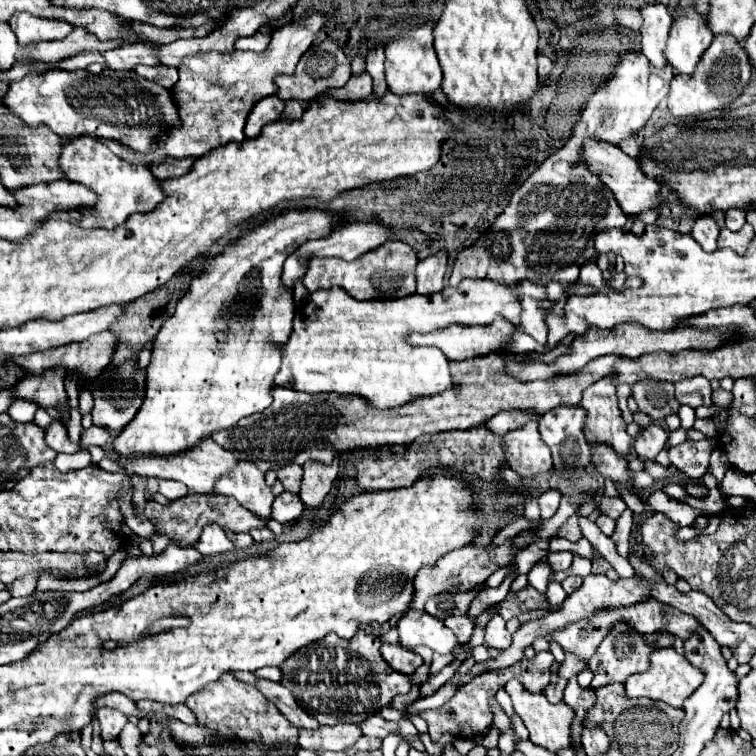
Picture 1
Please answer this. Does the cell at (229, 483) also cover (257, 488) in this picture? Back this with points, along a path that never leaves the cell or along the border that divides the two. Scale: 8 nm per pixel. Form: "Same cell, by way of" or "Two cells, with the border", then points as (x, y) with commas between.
Same cell, by way of (239, 490)

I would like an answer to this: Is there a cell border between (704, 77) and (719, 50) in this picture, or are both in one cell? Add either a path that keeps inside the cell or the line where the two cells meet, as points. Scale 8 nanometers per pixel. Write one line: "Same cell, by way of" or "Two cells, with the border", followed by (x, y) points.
Same cell, by way of (707, 61)

